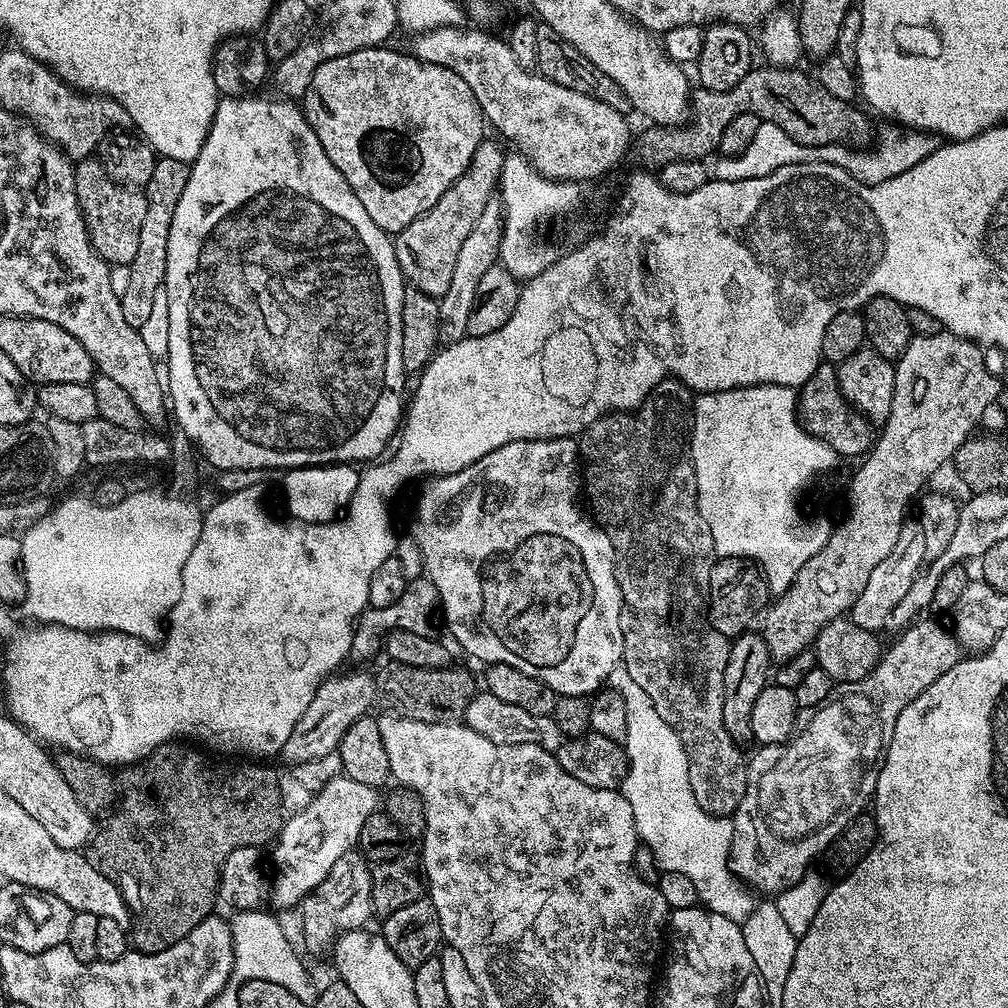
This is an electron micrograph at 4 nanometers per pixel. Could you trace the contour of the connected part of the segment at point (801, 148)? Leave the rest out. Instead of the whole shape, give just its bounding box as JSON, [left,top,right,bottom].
[714,122,938,184]

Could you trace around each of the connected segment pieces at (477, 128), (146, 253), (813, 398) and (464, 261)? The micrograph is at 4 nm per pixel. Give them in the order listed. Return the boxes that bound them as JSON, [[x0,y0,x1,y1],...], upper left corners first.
[[302,46,486,234],[119,156,189,330],[798,362,874,458],[438,199,504,345]]

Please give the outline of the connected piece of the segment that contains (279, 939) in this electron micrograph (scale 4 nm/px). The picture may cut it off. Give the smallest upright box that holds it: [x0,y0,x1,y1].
[231,910,318,1006]

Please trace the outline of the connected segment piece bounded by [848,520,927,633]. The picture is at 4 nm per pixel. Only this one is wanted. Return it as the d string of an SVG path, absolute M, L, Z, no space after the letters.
M905 521L890 554L886 554L886 557L882 558L881 562L878 562L874 570L870 572L870 579L866 582L865 589L855 600L854 606L849 609L849 619L867 632L879 633L884 626L886 628L891 621L894 608L901 604L902 597L910 590L916 573L923 567L927 559L925 552L926 538L923 537L919 521Z

